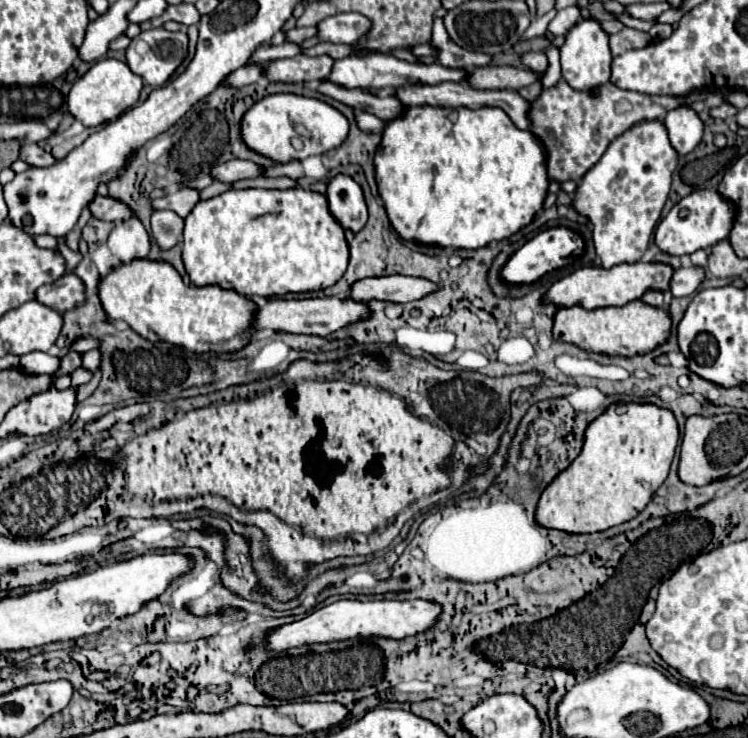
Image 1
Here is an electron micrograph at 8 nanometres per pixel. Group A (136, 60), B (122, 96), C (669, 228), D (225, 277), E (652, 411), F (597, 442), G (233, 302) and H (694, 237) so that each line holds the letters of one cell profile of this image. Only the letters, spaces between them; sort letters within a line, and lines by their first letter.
A
B
C H
D
E F
G

